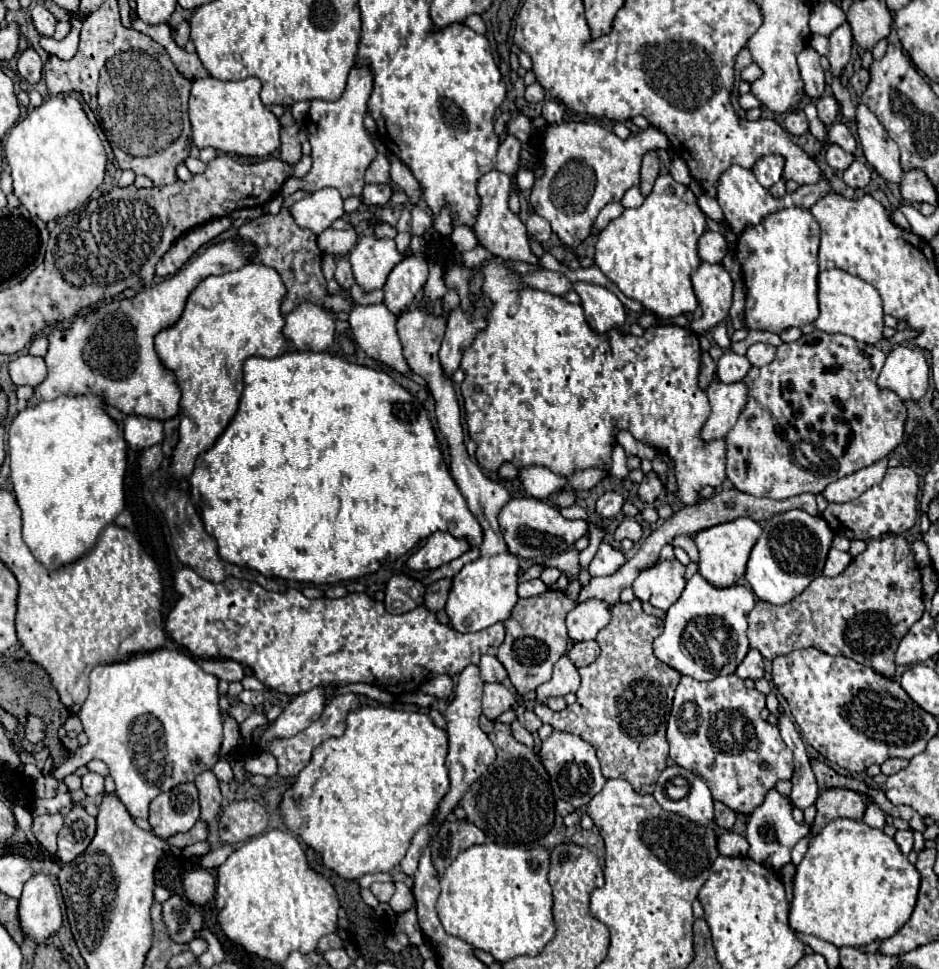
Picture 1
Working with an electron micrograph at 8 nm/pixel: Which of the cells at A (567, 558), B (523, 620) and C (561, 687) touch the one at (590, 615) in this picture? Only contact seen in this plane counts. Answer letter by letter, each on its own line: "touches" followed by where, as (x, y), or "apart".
A: apart
B: touches (565, 620)
C: apart

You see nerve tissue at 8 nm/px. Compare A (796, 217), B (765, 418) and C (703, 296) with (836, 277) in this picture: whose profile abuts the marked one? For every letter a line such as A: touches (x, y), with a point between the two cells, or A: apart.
A: touches (817, 297)
B: touches (846, 335)
C: apart

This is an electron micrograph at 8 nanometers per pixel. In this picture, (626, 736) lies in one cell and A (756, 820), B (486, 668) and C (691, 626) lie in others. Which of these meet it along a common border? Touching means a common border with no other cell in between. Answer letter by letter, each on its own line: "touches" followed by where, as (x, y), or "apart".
A: apart
B: apart
C: touches (657, 657)

